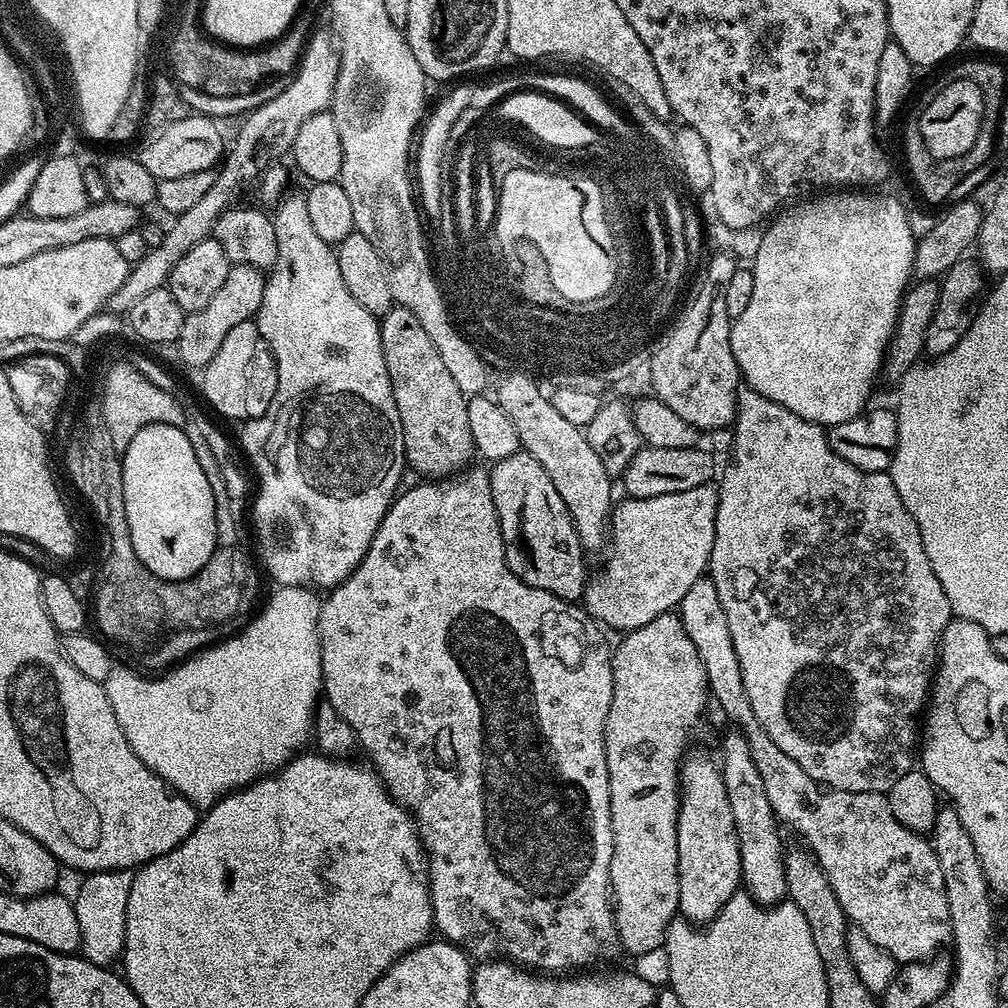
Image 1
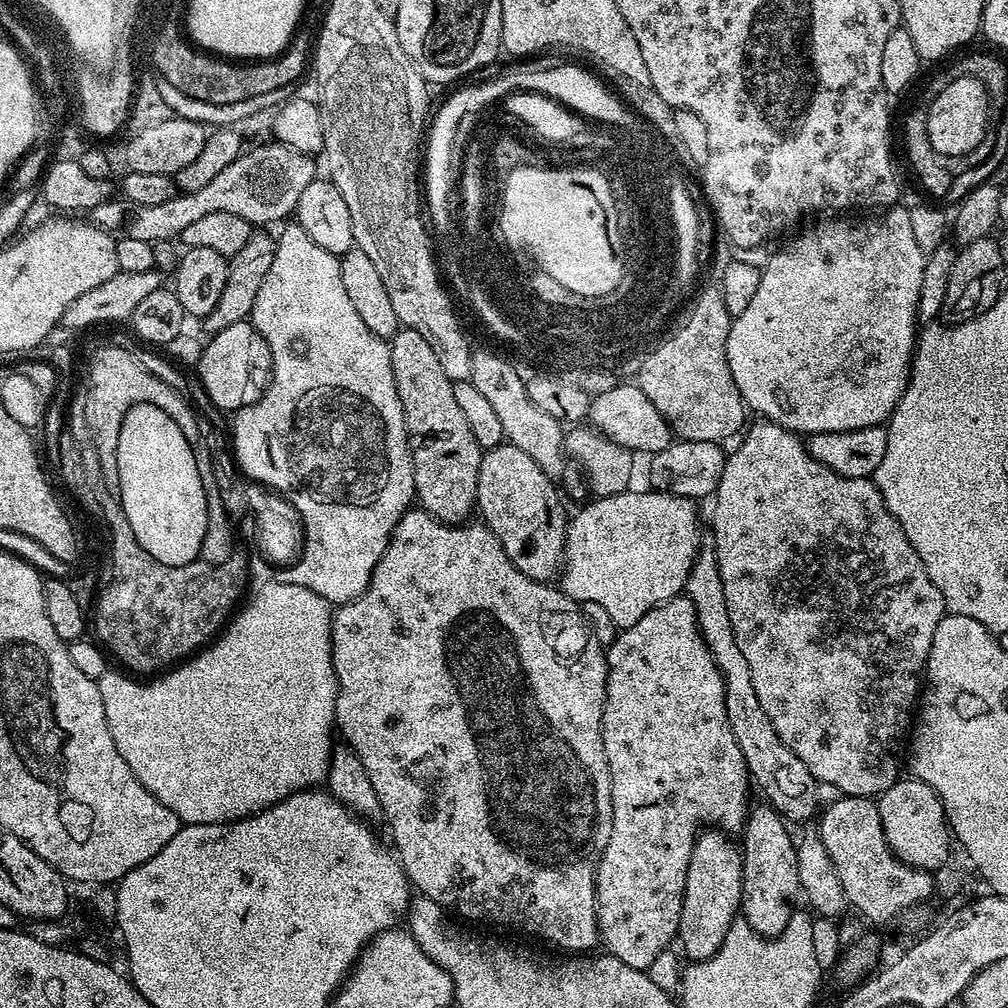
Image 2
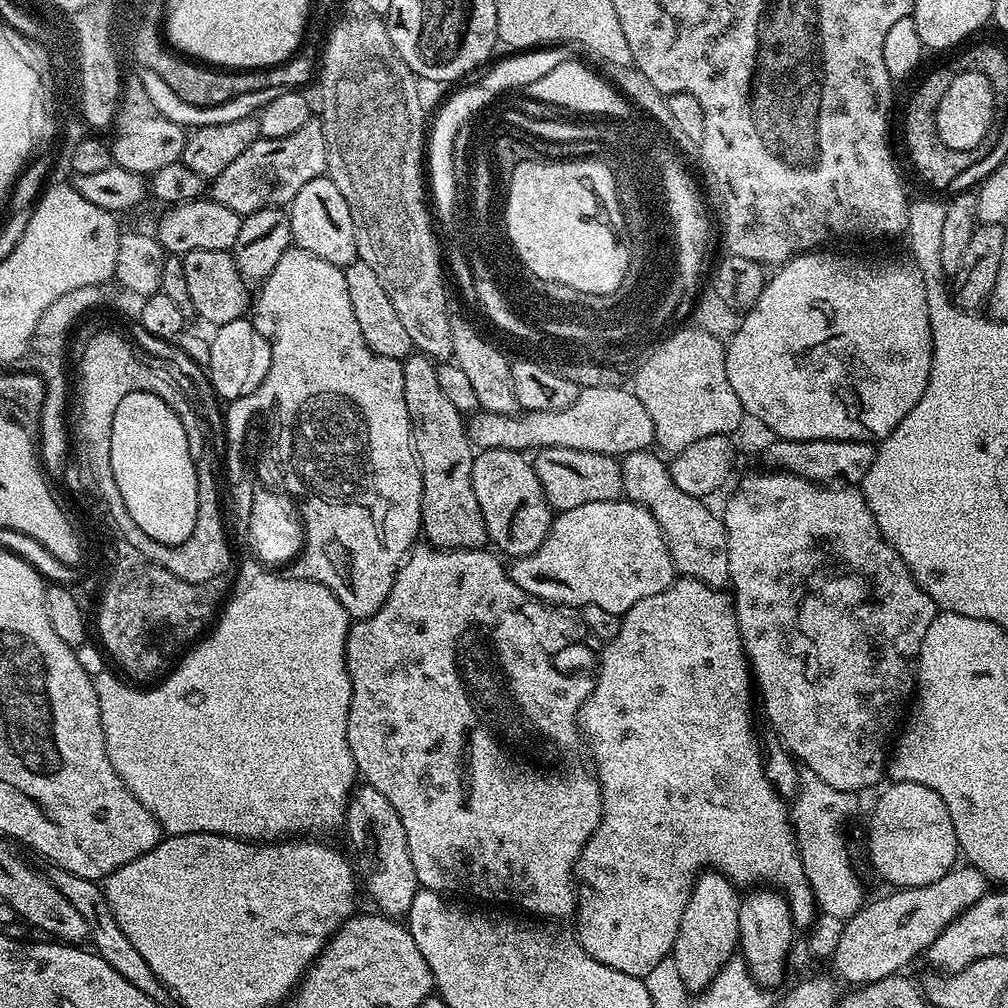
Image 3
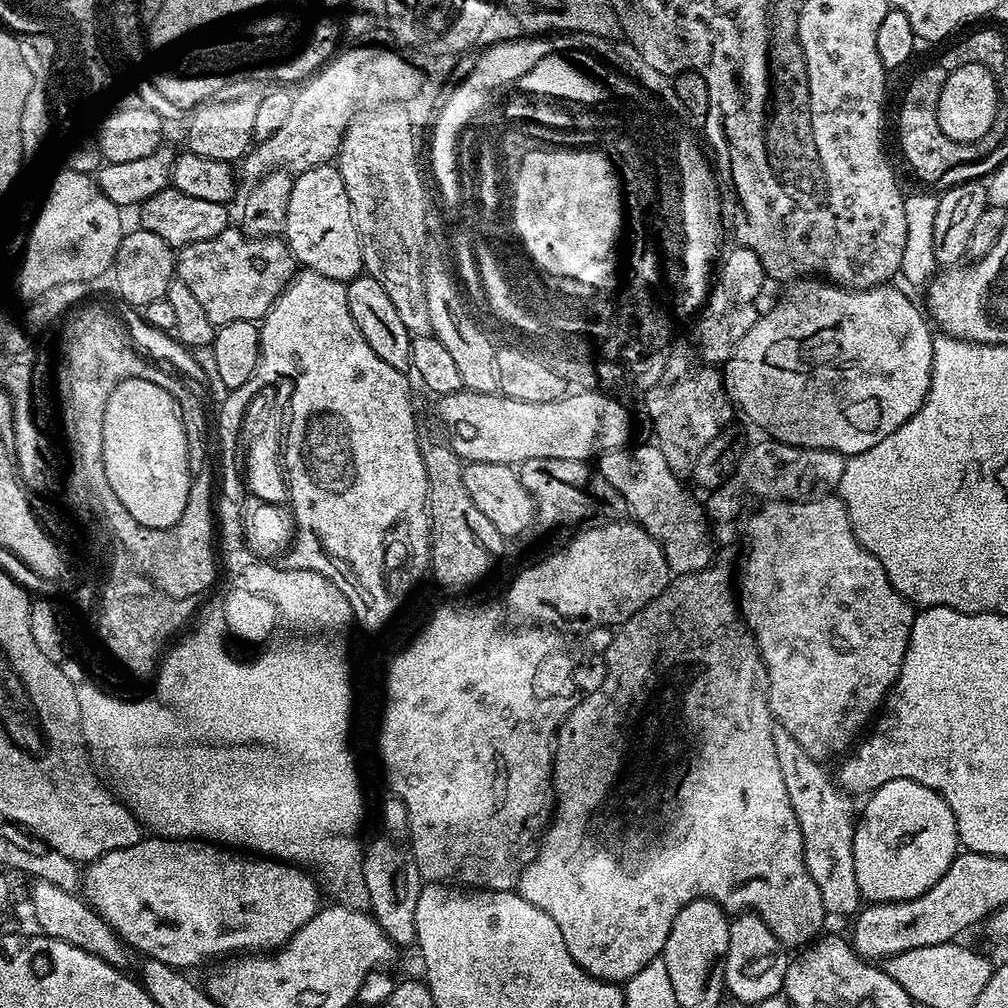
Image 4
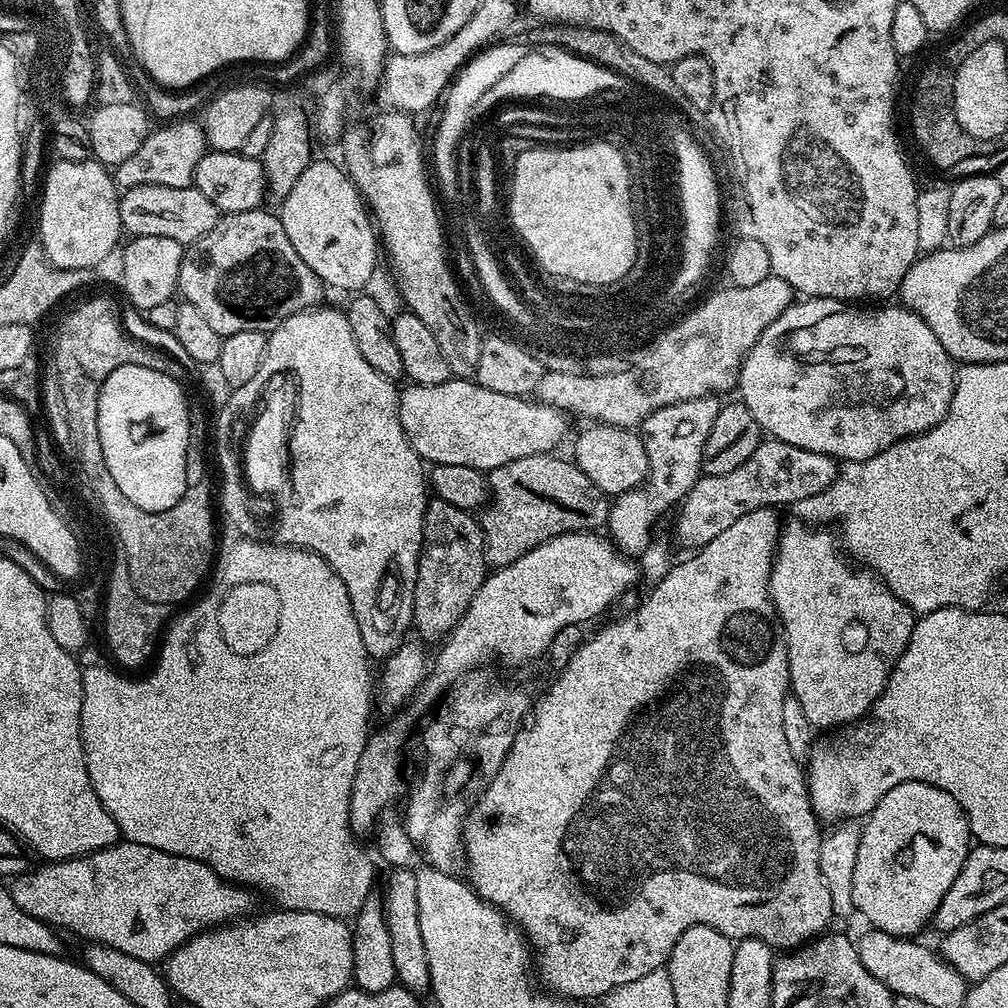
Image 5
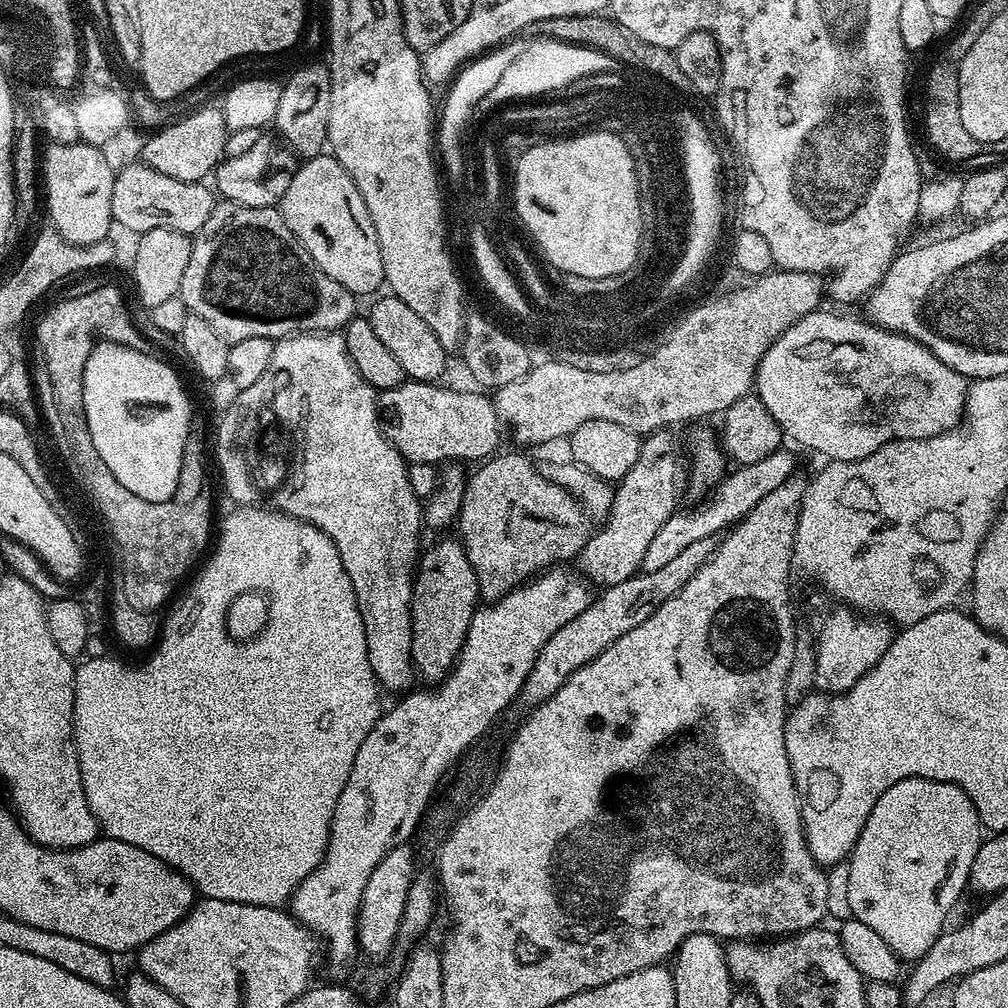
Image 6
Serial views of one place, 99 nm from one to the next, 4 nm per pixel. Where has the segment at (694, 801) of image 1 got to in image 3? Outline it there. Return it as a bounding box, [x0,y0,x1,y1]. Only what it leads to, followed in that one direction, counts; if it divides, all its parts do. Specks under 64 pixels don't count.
[670,870,742,994]

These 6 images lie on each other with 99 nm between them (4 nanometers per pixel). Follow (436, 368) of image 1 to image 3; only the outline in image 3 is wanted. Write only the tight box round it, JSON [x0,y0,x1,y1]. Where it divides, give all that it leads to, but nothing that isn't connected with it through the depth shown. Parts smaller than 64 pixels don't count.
[402,354,489,548]

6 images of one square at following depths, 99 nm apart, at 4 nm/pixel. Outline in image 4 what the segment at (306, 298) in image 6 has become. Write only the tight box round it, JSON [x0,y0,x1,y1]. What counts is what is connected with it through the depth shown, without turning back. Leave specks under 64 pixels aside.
[176,226,298,326]

